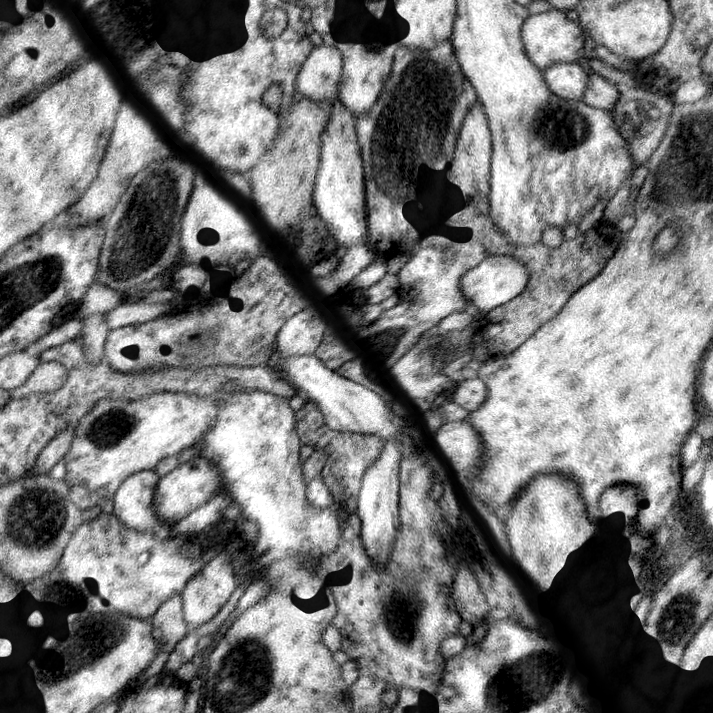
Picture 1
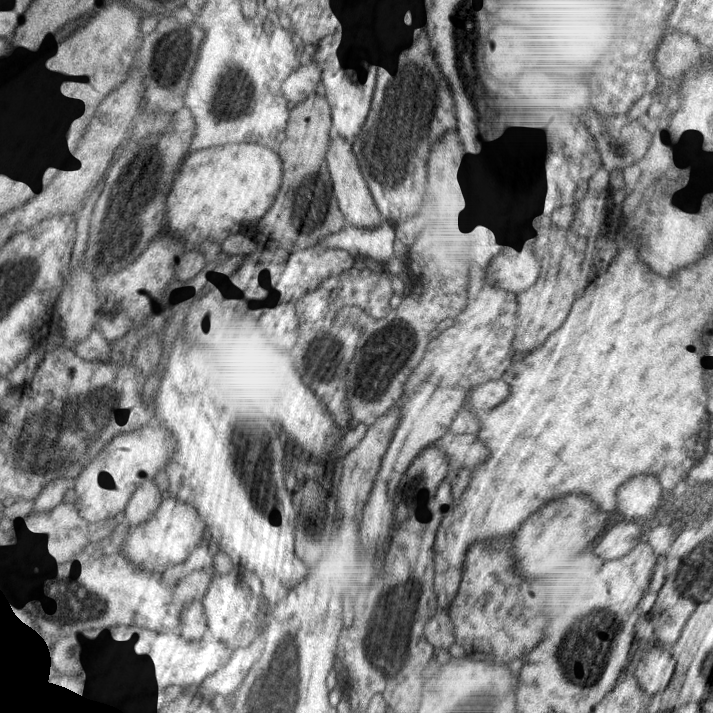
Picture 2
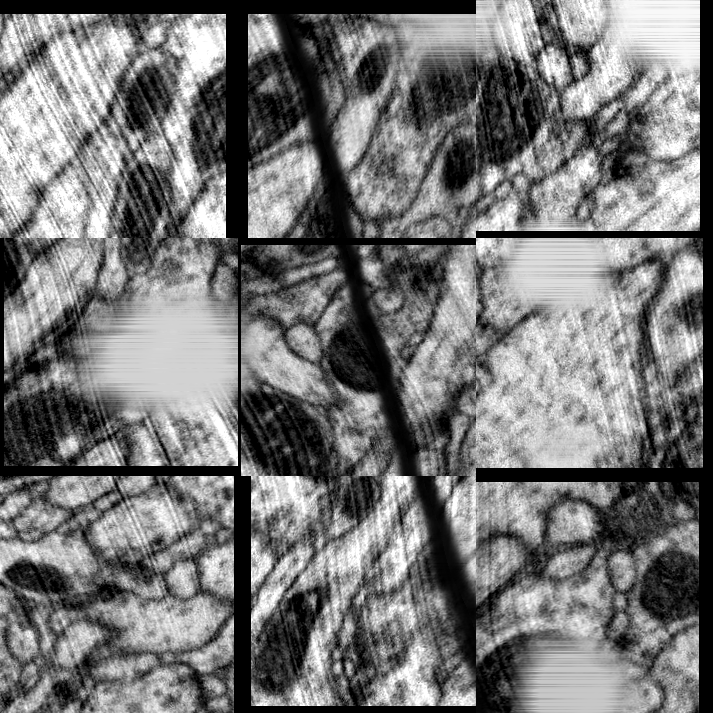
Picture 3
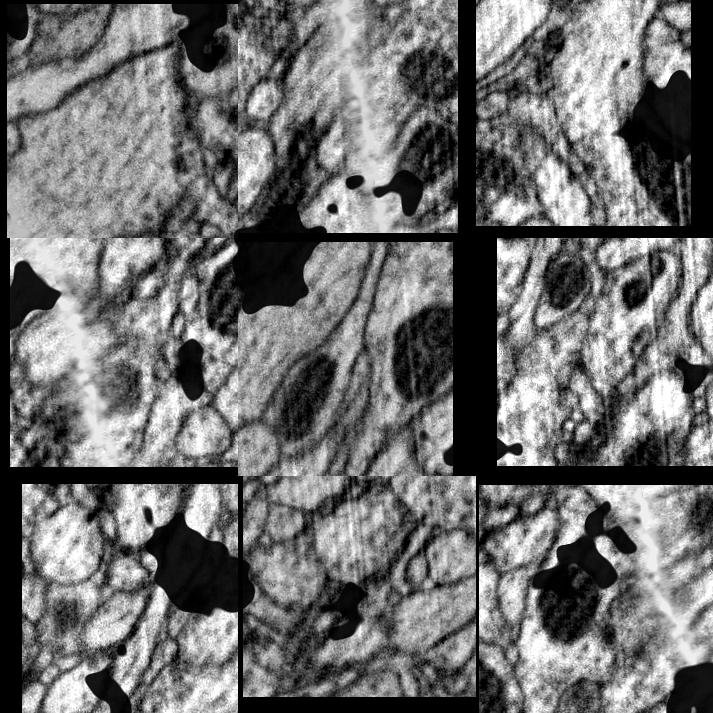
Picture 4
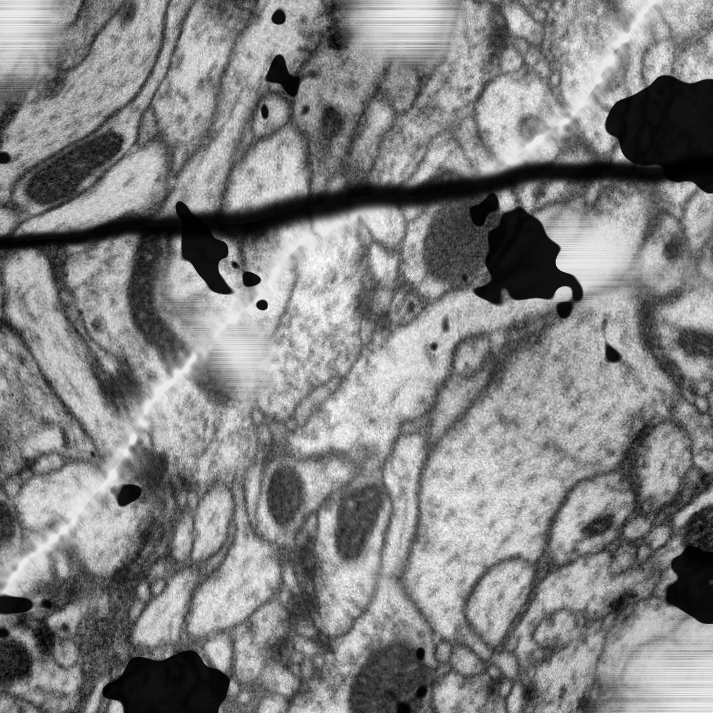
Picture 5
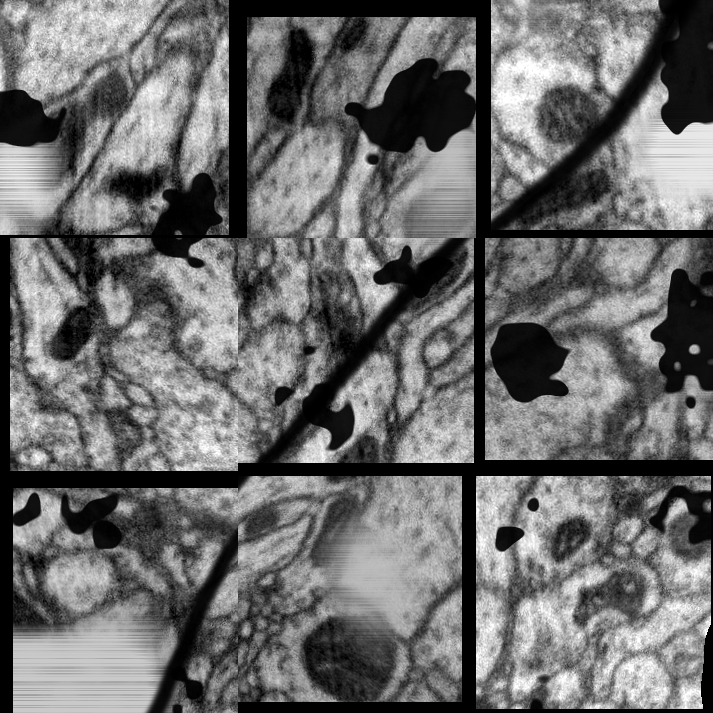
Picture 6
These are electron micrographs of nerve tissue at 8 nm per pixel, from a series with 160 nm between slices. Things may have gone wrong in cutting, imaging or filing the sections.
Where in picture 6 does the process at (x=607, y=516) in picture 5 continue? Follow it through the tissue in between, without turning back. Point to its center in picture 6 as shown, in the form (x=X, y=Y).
(x=567, y=522)

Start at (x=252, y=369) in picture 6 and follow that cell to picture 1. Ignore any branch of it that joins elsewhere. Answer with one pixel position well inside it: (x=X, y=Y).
(x=301, y=336)

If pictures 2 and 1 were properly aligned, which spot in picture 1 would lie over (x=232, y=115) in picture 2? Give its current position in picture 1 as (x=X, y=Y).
(x=214, y=134)

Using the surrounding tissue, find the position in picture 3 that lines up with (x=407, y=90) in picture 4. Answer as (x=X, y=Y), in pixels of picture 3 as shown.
(x=434, y=96)

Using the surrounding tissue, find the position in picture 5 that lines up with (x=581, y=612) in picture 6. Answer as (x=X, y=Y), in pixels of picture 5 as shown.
(x=592, y=598)

